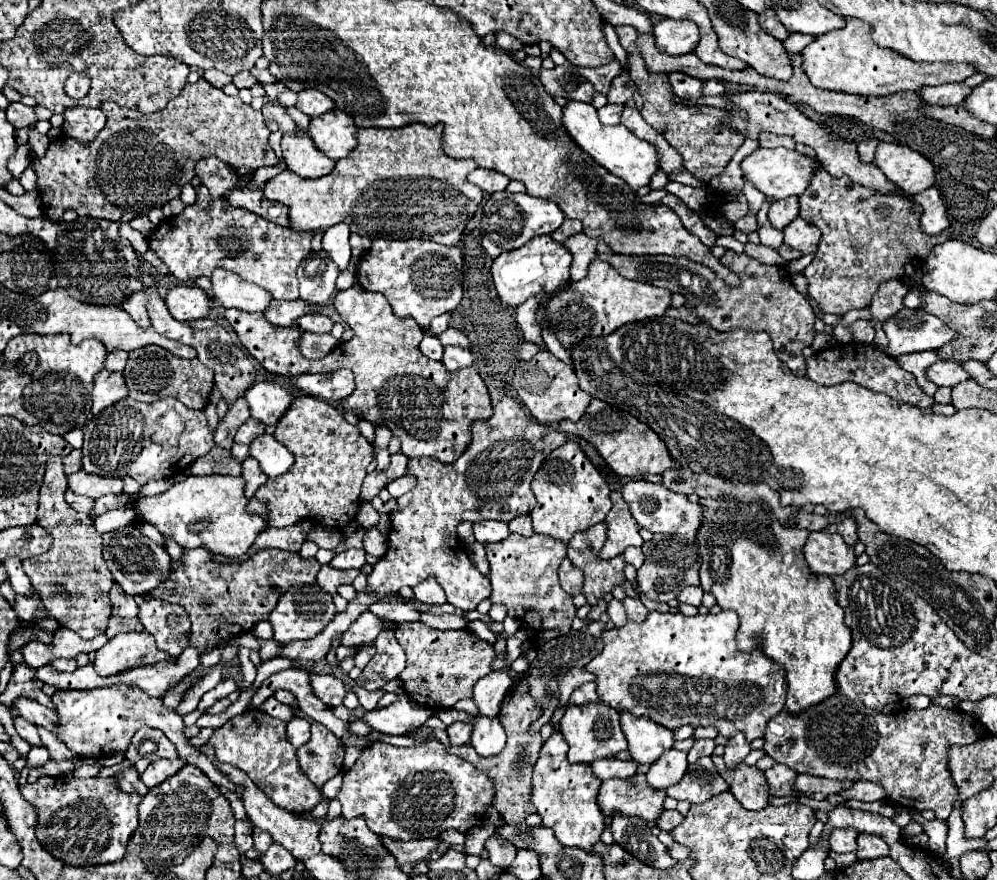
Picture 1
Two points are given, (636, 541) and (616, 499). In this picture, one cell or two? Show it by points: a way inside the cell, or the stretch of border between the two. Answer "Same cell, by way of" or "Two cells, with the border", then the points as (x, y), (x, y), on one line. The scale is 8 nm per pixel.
Same cell, by way of (620, 521)

